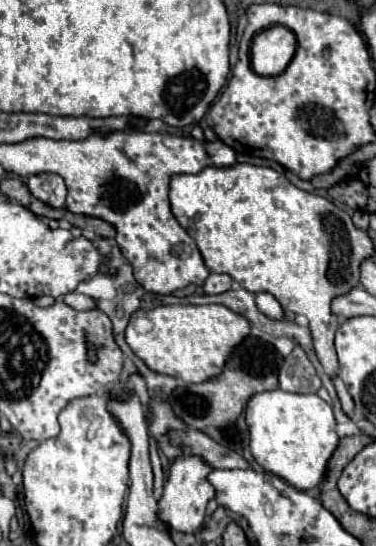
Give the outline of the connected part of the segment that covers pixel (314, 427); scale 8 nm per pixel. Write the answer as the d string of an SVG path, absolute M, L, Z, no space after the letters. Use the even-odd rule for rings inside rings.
M283 390L261 392L247 404L251 454L267 472L287 480L299 490L315 488L323 482L327 462L339 444L333 408L317 394L291 394Z

